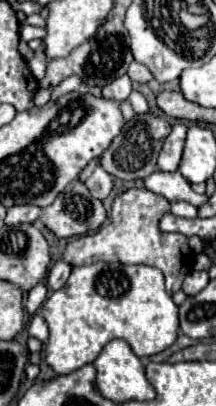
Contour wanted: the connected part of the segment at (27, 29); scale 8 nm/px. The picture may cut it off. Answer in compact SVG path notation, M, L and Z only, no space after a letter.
M24 24L22 30L20 30L20 36L22 36L24 42L30 42L30 40L34 40L34 38L44 38L44 36L46 36L46 28Z

